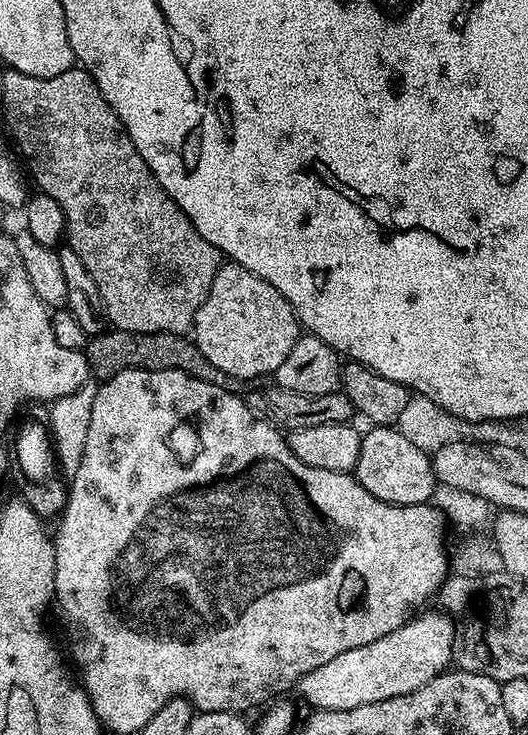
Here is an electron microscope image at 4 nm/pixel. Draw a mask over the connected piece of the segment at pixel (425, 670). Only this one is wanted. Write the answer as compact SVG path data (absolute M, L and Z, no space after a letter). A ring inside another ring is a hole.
M443 610L435 611L421 611L398 630L386 634L386 638L366 642L358 650L346 650L326 666L310 670L298 685L301 698L316 710L354 710L354 706L370 706L370 702L382 702L426 686L451 665L451 660L453 663L458 648L458 624L456 628L452 621L455 619Z

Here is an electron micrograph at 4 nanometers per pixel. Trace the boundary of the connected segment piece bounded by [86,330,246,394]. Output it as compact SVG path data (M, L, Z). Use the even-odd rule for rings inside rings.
M105 330L89 339L86 355L91 375L95 379L97 376L97 381L100 382L110 379L110 377L122 370L141 368L151 372L157 372L158 370L182 370L202 382L210 382L222 390L237 394L243 393L243 388L246 388L244 380L218 370L218 366L214 366L206 358L206 354L202 354L202 350L198 350L195 342L189 339L187 335L179 332L122 332L119 330Z

